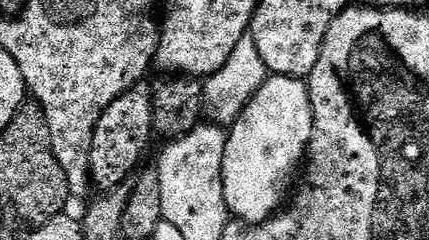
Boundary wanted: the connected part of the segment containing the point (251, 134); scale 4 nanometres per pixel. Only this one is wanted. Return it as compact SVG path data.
M271 75L243 110L243 116L231 124L227 148L223 154L223 188L227 210L236 220L244 223L264 223L284 206L288 198L287 182L295 175L295 166L304 162L311 140L313 109L309 101L307 84L291 75Z

